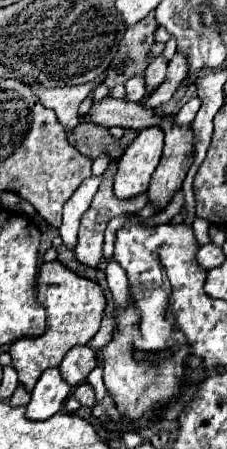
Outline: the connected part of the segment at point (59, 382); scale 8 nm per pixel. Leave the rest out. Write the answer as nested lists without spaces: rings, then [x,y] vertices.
[[[49,368],[41,374],[37,386],[33,388],[25,416],[29,420],[47,420],[61,410],[69,394],[71,386],[63,380],[59,368]]]

